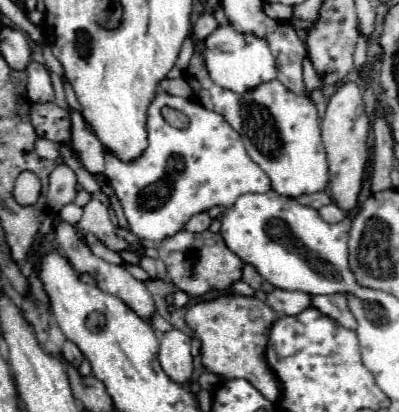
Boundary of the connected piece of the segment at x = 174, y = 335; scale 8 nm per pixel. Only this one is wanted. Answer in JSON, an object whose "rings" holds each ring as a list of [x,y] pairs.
{"rings":[[[180,330],[164,332],[160,338],[158,362],[162,370],[178,384],[186,384],[192,374],[192,354],[190,354],[192,338]]]}

